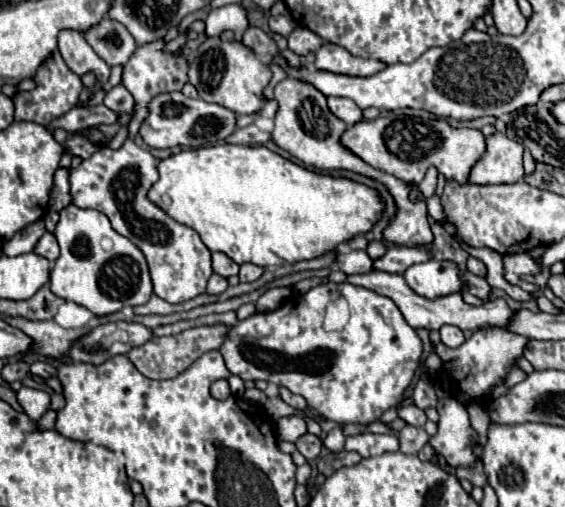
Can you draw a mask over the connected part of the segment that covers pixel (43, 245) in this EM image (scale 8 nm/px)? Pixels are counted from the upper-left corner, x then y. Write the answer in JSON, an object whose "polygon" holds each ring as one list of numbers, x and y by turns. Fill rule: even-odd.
{"polygon":[[50,232,42,234,42,238,40,238,38,244,34,246,34,252,36,252,38,256,44,256,50,264,52,264,52,262,58,258,58,254,60,254,58,244,56,244,56,238,54,238]]}

